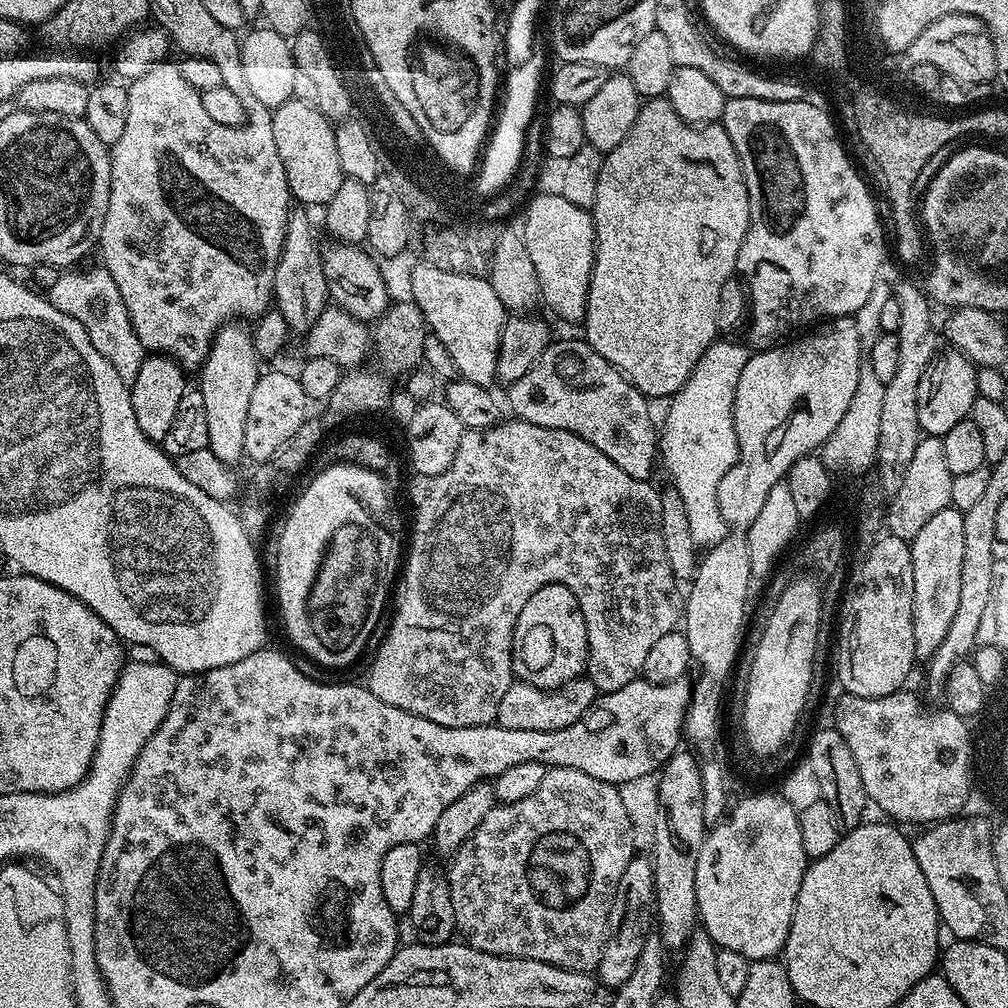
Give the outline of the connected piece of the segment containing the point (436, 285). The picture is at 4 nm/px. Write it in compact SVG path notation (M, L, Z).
M425 262L418 264L412 272L410 298L422 310L429 333L436 336L438 342L446 346L450 358L454 358L459 379L488 388L496 380L498 350L506 319L501 299L488 278L452 273Z

